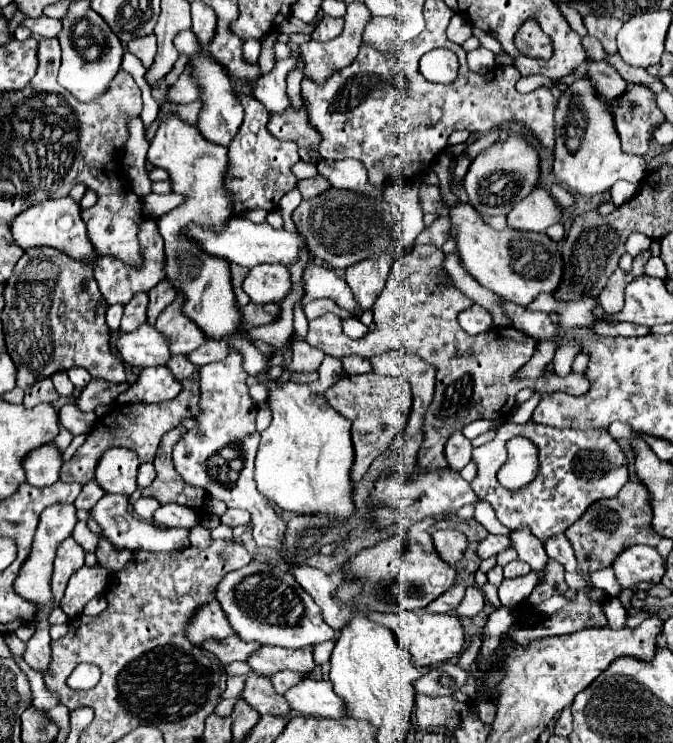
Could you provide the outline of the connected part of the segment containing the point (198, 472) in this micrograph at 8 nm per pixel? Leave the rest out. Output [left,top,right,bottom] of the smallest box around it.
[174,351,286,547]

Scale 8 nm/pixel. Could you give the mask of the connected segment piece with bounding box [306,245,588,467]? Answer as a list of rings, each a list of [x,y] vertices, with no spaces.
[[[414,245],[408,255],[398,257],[392,263],[386,287],[372,307],[376,331],[370,331],[362,339],[350,339],[342,331],[340,317],[328,313],[310,321],[306,337],[312,347],[334,357],[360,355],[370,361],[388,351],[410,351],[436,369],[436,393],[424,423],[426,443],[422,445],[422,453],[418,453],[420,467],[446,467],[446,439],[470,421],[508,417],[516,405],[516,393],[524,387],[536,387],[540,393],[564,391],[568,395],[582,395],[588,391],[584,375],[561,378],[554,372],[545,378],[543,371],[538,379],[512,381],[512,373],[532,357],[534,339],[522,335],[522,331],[514,327],[496,327],[476,337],[462,331],[458,325],[458,311],[472,307],[474,301],[460,293],[452,283],[440,283],[438,277],[442,275],[446,275],[444,253],[434,245]]]

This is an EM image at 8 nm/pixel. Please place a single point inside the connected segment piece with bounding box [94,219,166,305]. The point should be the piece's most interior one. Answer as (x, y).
(118, 281)

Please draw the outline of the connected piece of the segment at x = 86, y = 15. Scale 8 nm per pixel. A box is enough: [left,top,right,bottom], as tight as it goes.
[58,1,124,103]

